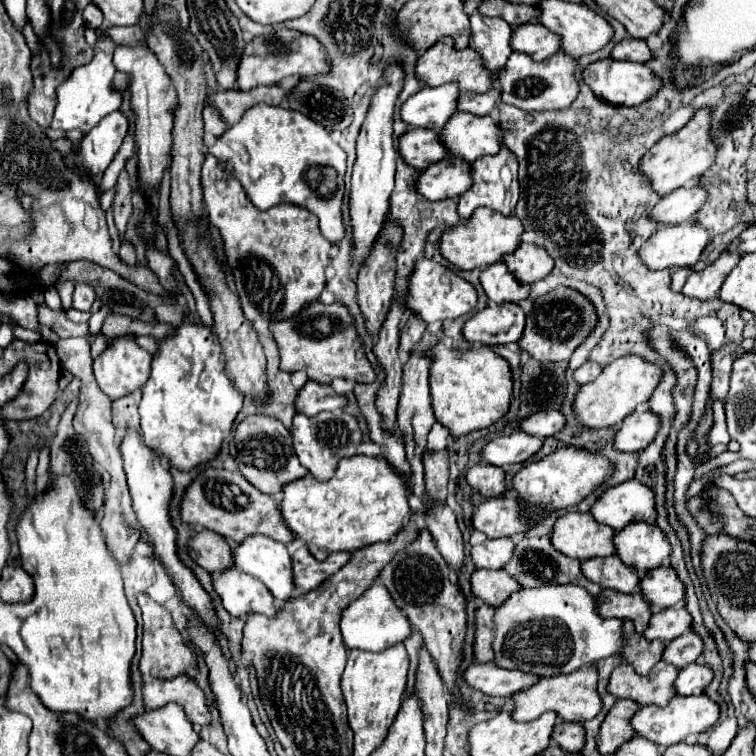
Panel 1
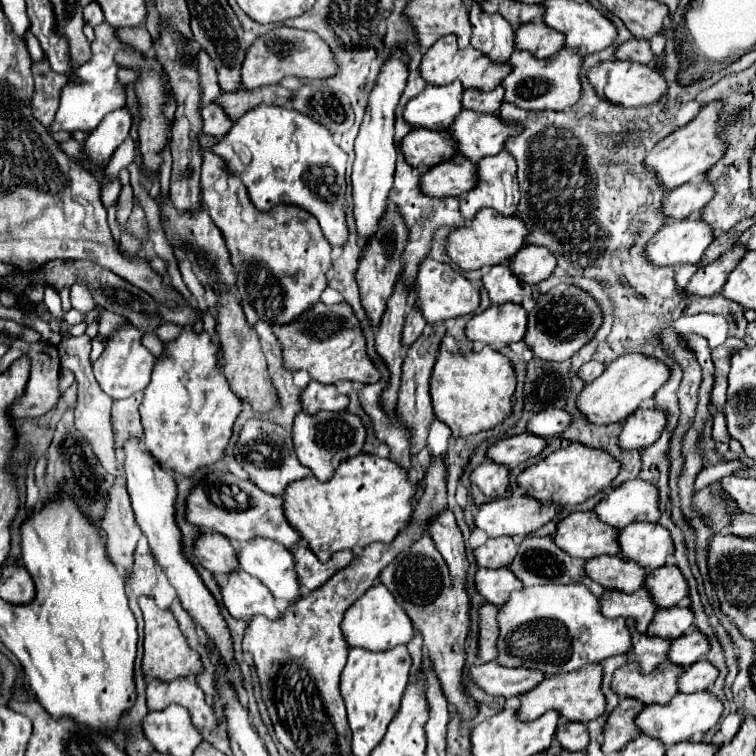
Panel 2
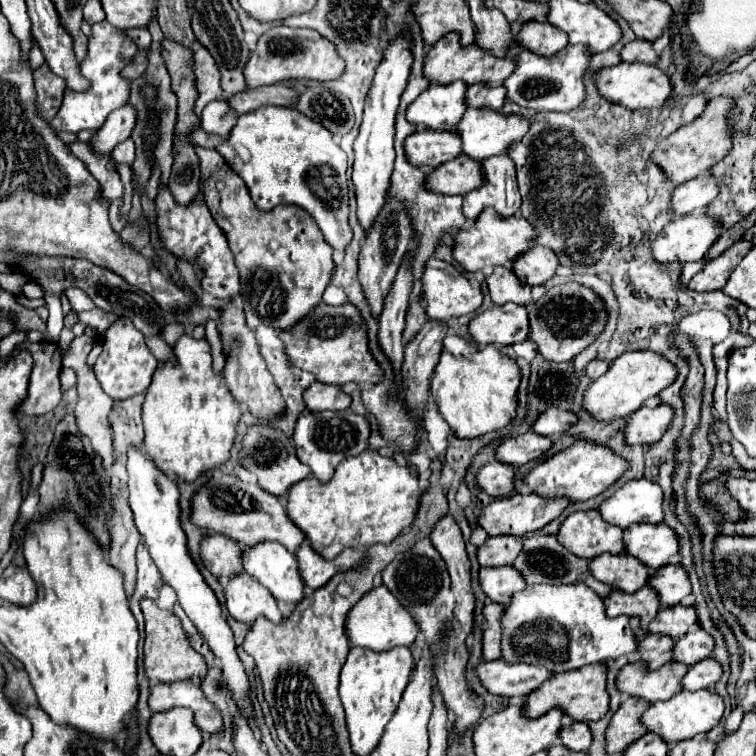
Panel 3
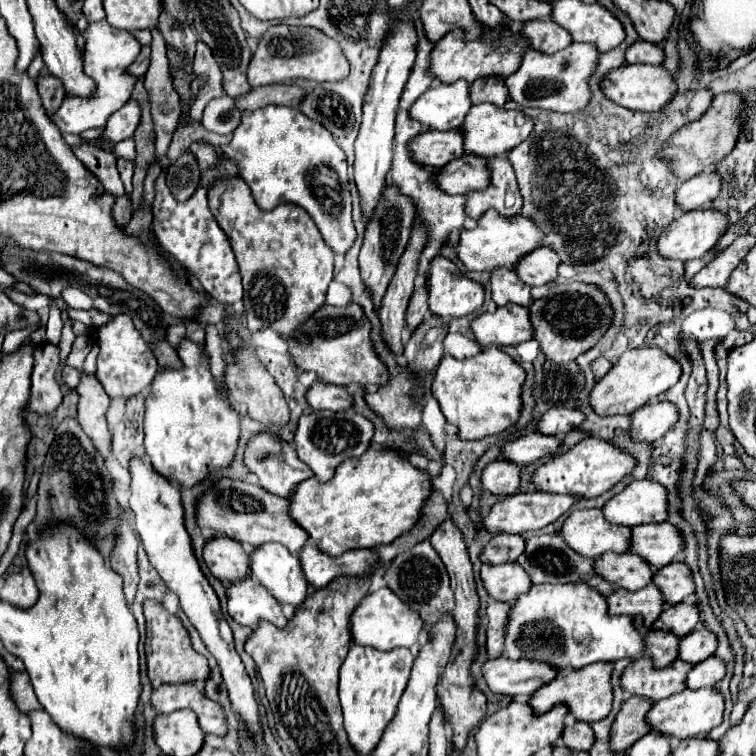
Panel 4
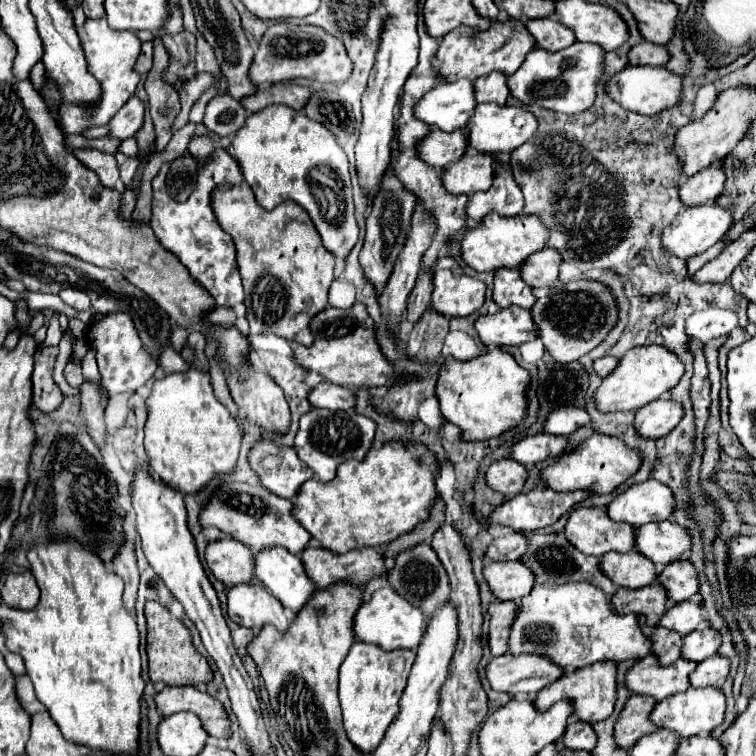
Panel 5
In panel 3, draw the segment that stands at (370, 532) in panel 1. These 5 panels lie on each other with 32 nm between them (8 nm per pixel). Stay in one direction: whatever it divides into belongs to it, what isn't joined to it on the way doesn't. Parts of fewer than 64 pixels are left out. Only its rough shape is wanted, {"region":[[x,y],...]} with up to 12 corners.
{"region":[[368,448],[286,510],[332,560],[408,532],[420,476]]}

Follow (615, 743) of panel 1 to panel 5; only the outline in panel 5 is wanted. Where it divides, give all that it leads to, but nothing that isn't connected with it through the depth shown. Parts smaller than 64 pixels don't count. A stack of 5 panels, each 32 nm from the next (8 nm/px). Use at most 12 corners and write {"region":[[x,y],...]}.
{"region":[[630,696],[618,722],[616,744],[632,748],[658,730],[650,720],[656,700]]}

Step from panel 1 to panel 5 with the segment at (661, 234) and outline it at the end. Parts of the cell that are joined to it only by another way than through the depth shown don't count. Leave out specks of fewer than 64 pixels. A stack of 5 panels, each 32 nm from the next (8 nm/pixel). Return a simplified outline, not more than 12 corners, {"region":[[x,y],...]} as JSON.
{"region":[[718,202],[680,212],[662,234],[680,258],[726,236],[732,212]]}

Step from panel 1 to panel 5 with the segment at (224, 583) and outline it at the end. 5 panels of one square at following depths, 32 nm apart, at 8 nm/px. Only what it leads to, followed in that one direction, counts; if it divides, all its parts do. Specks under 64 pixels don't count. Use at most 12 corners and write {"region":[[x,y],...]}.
{"region":[[258,584],[228,590],[228,616],[252,630],[290,626],[282,604]]}

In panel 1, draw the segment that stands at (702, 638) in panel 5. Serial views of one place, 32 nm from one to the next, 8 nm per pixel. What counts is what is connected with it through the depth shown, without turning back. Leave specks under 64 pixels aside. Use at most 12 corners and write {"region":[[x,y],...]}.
{"region":[[690,628],[668,642],[664,662],[676,668],[696,662],[704,642]]}

